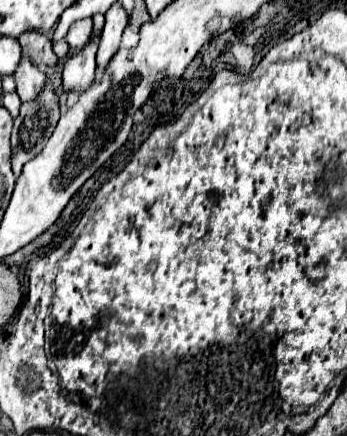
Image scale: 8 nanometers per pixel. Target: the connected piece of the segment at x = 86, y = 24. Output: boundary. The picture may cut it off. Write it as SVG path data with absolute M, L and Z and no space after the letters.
M85 18L85 20L79 20L75 22L71 28L69 28L69 34L67 34L67 42L71 46L71 50L81 50L89 38L91 38L91 30L93 30L93 20L91 18Z

